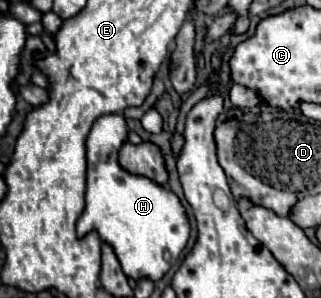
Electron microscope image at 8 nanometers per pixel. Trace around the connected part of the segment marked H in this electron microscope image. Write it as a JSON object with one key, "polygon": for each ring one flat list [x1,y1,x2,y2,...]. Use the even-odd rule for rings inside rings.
{"polygon":[[105,114,95,120,85,142,85,210,77,220,77,234,85,236,89,230,97,230,101,240,113,246,127,276,159,280,183,252,191,226,185,208,173,192,149,178,127,174,119,166,117,154,127,142,127,134,129,128,123,114]]}

